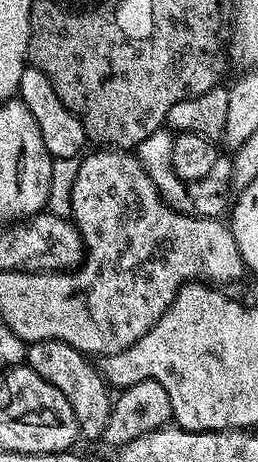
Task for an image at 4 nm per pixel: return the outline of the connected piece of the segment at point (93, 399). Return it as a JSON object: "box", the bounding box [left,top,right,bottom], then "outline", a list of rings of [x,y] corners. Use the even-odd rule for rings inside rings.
{"box":[26,340,114,441],"outline":[[[43,340],[27,345],[26,364],[42,374],[50,386],[58,386],[58,390],[66,394],[66,402],[70,402],[70,410],[74,410],[76,415],[80,436],[99,441],[106,430],[106,422],[110,422],[114,399],[113,393],[108,393],[110,385],[104,380],[99,367],[84,353],[61,340]]]}

